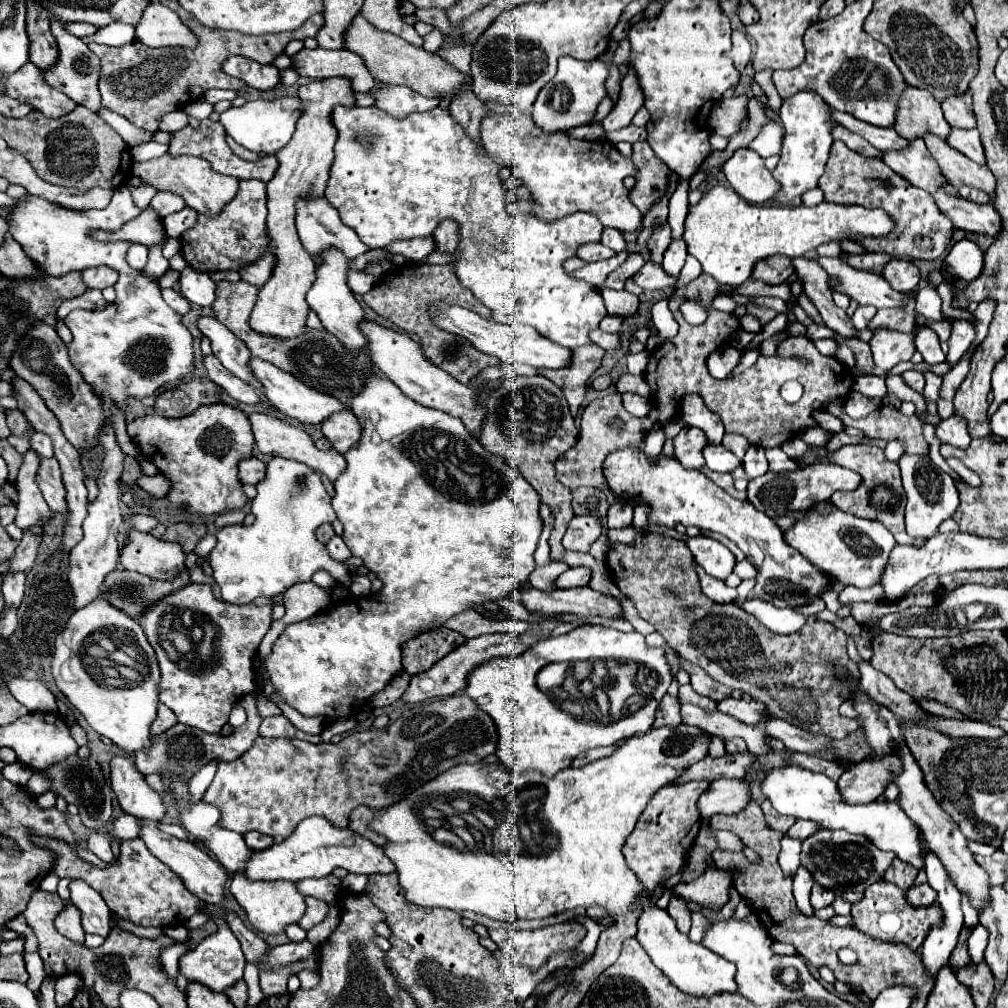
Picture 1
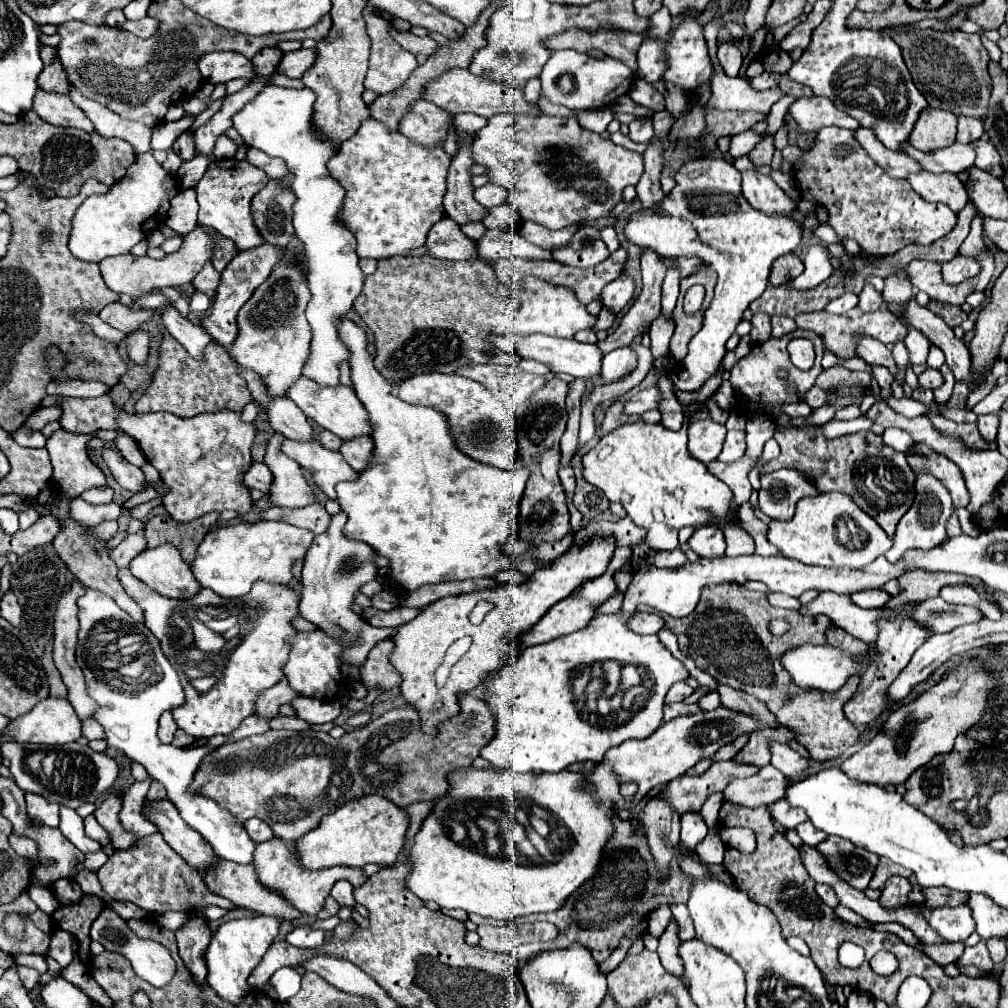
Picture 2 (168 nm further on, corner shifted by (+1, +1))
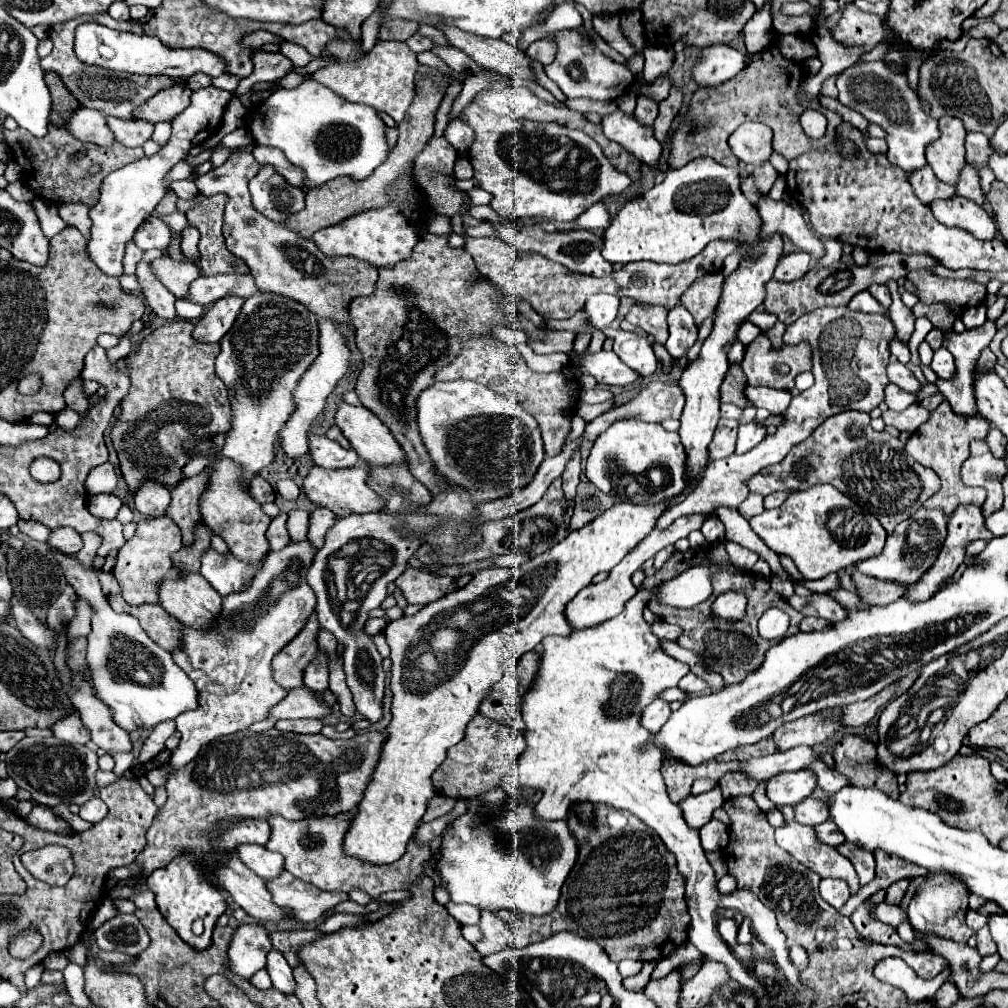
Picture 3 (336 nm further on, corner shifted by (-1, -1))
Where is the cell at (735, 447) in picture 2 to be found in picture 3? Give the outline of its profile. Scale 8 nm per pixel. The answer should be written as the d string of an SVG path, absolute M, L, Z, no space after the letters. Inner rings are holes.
M742 424L738 432L738 444L736 444L736 454L744 454L752 450L756 444L760 444L766 438L766 428L756 426L756 424Z

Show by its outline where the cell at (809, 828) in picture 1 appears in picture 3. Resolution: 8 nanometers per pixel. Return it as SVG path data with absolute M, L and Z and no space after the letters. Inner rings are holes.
M826 820L824 824L818 824L814 830L818 832L818 838L820 838L822 842L830 844L830 846L840 846L840 844L846 840L844 834L836 828L836 824L834 824L832 820Z

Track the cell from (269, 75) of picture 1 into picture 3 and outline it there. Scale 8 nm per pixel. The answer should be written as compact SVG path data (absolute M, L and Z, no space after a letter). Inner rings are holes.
M84 22L76 28L74 38L74 54L80 62L90 66L108 68L114 72L128 72L128 74L146 74L146 76L170 76L170 78L188 78L196 72L204 72L208 76L224 74L226 62L218 56L200 50L200 48L170 48L162 44L156 36L146 34L132 34L106 28L98 22Z

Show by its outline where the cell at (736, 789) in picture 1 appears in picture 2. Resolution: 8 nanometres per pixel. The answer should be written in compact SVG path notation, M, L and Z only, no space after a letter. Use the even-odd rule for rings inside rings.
M764 766L750 778L732 780L722 794L726 802L744 808L756 808L780 800L784 796L784 790L786 790L786 776L774 766Z

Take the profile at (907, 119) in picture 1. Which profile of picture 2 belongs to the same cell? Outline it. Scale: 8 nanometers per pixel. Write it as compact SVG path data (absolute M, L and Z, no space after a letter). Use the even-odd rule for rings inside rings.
M926 106L910 132L908 142L918 150L944 148L956 142L956 116L948 110Z

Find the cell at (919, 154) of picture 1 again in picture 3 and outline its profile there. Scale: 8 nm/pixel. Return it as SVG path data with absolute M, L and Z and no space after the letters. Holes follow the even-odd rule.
M954 196L952 200L936 200L930 204L930 208L938 222L944 226L962 228L978 240L994 240L998 234L994 216L964 196Z

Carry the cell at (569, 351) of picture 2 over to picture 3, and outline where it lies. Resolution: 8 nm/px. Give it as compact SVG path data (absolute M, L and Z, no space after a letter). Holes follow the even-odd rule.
M598 352L576 358L582 372L590 372L598 382L608 386L630 386L640 380L640 374L628 368L614 352Z

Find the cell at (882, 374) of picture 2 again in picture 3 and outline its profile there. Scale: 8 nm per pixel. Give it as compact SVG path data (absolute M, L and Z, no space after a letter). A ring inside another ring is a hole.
M892 384L886 388L886 404L888 404L890 410L902 412L902 410L906 410L908 406L912 406L914 402L918 402L918 398L916 398L914 394L904 392L902 388L892 386Z

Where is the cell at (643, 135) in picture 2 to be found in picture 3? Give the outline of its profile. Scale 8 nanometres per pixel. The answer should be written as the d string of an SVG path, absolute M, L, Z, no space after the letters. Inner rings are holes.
M638 94L638 100L636 100L636 110L634 110L634 116L638 116L638 120L642 124L654 124L656 116L658 116L658 104L648 98L646 94Z

